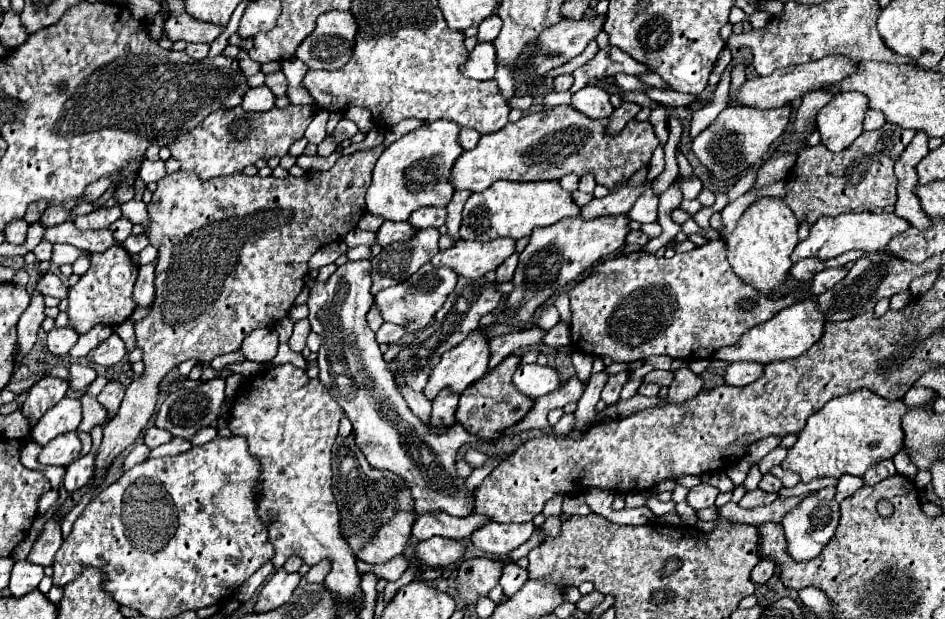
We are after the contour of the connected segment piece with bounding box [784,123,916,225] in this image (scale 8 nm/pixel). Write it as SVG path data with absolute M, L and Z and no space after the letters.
M886 123L876 131L862 133L848 149L840 153L828 151L824 145L804 147L798 153L794 165L794 177L788 179L788 193L784 201L798 217L798 221L808 221L810 225L822 217L836 217L840 213L852 211L872 211L884 209L896 203L896 177L894 163L900 159L902 151L914 139L914 129L902 129L898 125Z

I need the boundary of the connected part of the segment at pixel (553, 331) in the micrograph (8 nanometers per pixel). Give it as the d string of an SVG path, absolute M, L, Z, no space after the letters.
M560 321L547 332L542 342L554 348L569 345L571 343L569 326Z

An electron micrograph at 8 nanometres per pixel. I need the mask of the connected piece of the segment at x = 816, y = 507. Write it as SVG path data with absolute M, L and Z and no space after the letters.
M836 487L818 489L810 493L808 497L804 497L804 501L800 501L800 505L792 509L792 513L784 515L784 521L780 525L784 527L786 541L788 541L788 553L794 561L808 561L808 559L818 557L824 545L834 537L838 519L840 519L840 505L836 503L834 495L836 495Z

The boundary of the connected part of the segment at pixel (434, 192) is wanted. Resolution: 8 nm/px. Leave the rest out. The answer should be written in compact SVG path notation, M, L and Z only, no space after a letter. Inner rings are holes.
M452 121L424 123L420 129L394 141L378 159L372 175L370 189L366 191L368 213L384 217L388 221L408 221L410 213L430 205L448 205L454 187L448 183L450 171L462 147L458 145L460 127ZM446 201L446 203L430 203Z

